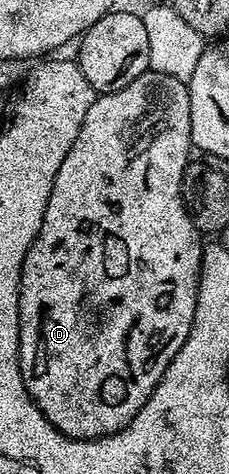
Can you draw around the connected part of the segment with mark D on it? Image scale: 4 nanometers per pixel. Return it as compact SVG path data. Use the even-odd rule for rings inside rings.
M149 71L138 75L134 83L126 83L122 91L101 93L95 100L93 105L89 104L86 108L86 119L82 119L82 127L78 127L78 139L74 139L70 155L66 155L66 159L62 159L62 167L58 167L50 199L46 203L42 227L34 243L28 248L28 254L24 256L20 268L18 295L20 330L16 354L20 360L20 377L30 399L45 419L58 431L62 431L62 435L79 441L89 441L120 432L134 419L134 415L144 406L146 399L150 399L166 367L170 367L178 347L182 347L182 343L186 343L186 335L190 335L190 327L194 323L196 292L200 286L200 258L205 251L205 246L200 245L202 234L189 217L182 196L184 171L190 164L188 152L193 152L194 149L190 131L190 95L187 84L170 75Z

